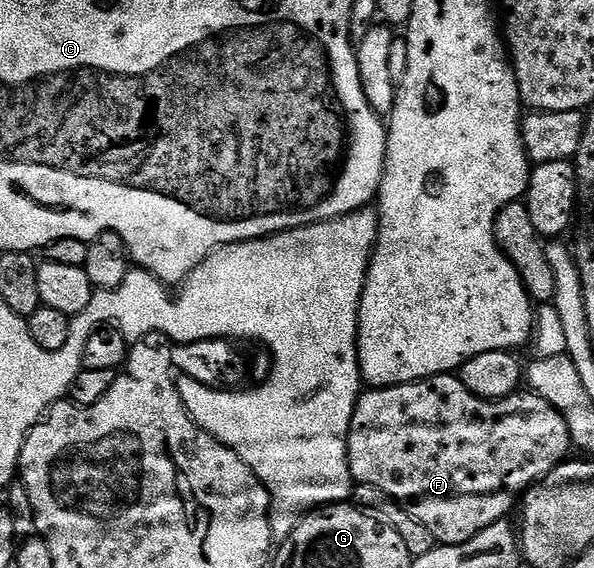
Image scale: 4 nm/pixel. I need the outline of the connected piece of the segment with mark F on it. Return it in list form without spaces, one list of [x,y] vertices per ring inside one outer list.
[[[446,374],[431,376],[428,380],[418,380],[415,384],[400,384],[394,388],[374,388],[362,391],[357,397],[357,405],[349,427],[349,472],[357,484],[370,484],[386,492],[391,499],[404,502],[407,514],[411,514],[415,522],[423,522],[423,526],[427,526],[427,530],[435,534],[438,545],[466,544],[471,542],[471,538],[487,530],[487,526],[506,519],[510,515],[508,512],[513,508],[513,495],[516,492],[524,493],[544,476],[551,474],[551,470],[564,464],[570,455],[569,448],[573,447],[574,442],[568,432],[563,414],[551,402],[545,401],[533,391],[518,390],[512,396],[502,400],[484,400],[471,394],[471,390],[467,390],[467,386],[463,386],[463,382],[456,375]]]

